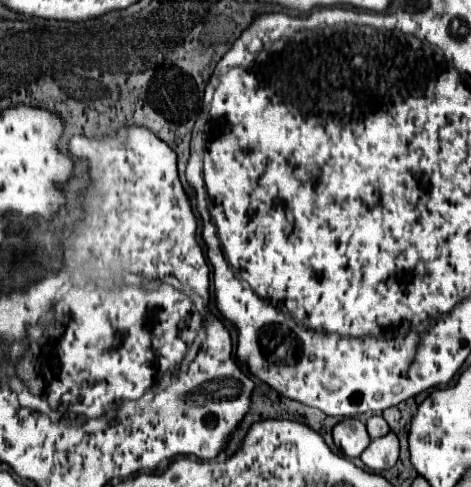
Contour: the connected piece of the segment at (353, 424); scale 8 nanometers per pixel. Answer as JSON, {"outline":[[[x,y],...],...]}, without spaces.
{"outline":[[[346,418],[338,422],[332,430],[334,444],[348,458],[358,458],[370,444],[370,436],[366,432],[366,424],[358,418]]]}

